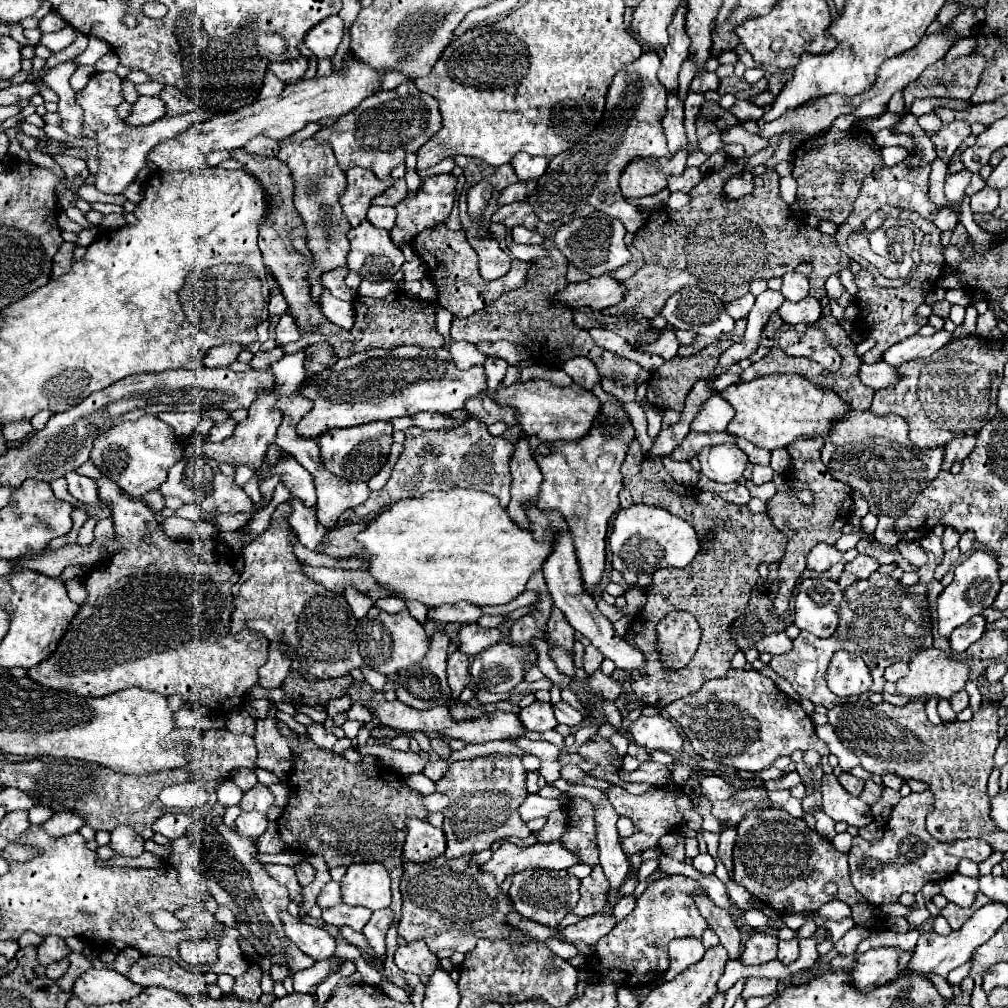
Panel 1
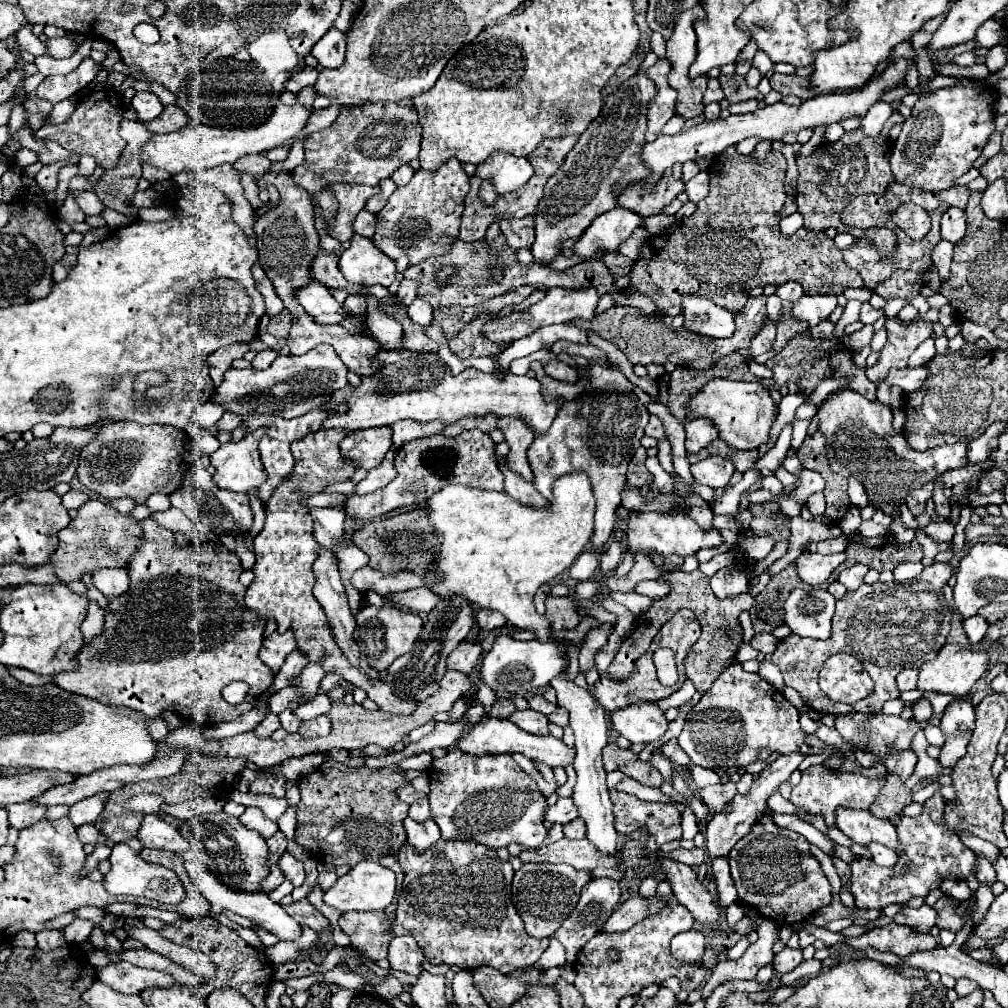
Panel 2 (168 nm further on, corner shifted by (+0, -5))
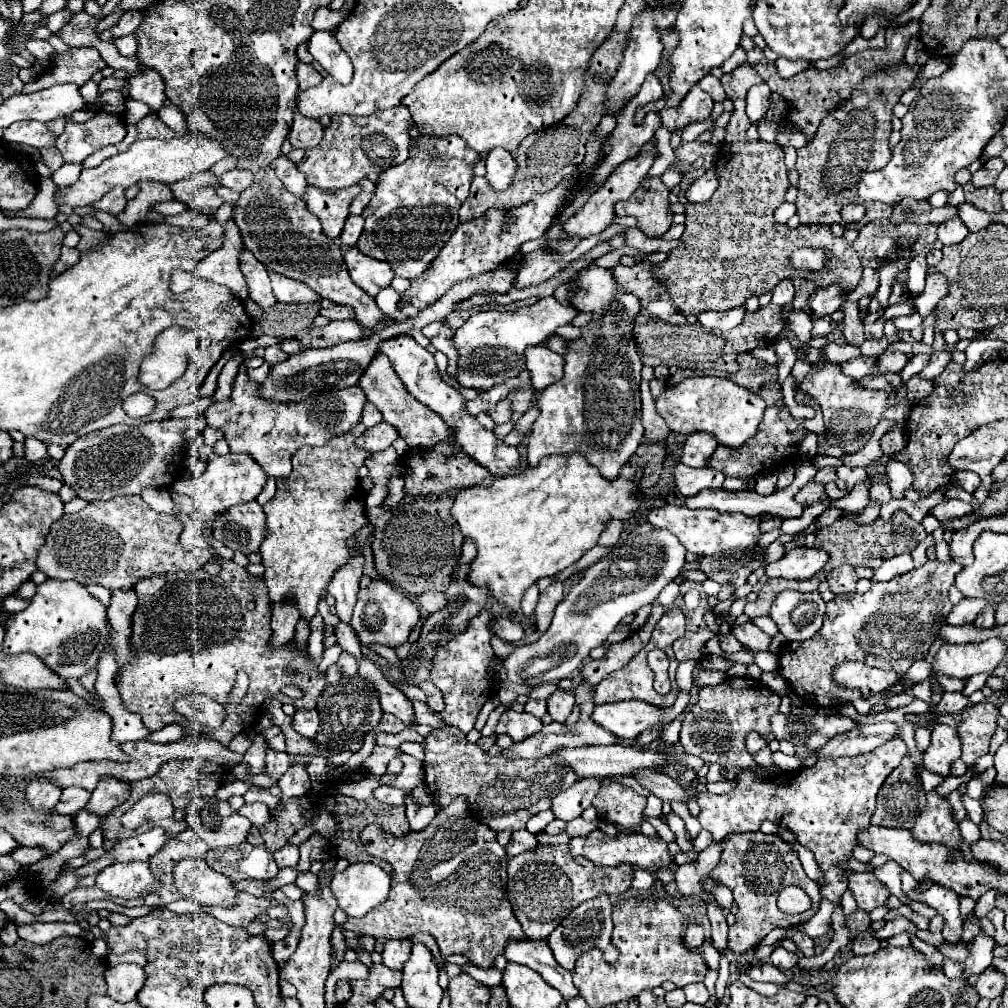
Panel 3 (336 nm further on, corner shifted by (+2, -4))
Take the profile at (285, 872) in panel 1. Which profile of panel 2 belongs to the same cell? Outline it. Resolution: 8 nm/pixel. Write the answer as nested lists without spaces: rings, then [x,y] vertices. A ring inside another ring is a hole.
[[[285,879],[272,893],[269,893],[269,897],[276,903],[280,903],[281,899],[286,895],[291,894],[294,886],[289,879]]]

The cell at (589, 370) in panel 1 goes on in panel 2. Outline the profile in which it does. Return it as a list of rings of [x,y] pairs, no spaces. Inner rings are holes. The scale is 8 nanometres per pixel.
[[[558,357],[546,361],[544,363],[544,371],[552,379],[558,379],[558,381],[564,381],[564,383],[576,383],[578,381],[578,371],[572,369],[572,367],[568,367],[566,363],[562,363]]]

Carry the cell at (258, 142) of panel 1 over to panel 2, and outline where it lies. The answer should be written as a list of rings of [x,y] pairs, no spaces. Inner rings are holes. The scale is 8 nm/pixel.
[[[246,155],[238,159],[238,163],[234,163],[234,169],[238,173],[250,173],[254,177],[260,177],[270,169],[270,161],[266,155]]]

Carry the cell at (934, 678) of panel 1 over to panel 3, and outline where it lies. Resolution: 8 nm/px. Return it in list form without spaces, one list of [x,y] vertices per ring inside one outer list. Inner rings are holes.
[[[990,638],[980,644],[944,644],[932,660],[932,672],[950,678],[970,678],[974,674],[990,674],[1002,662],[1006,644]]]

